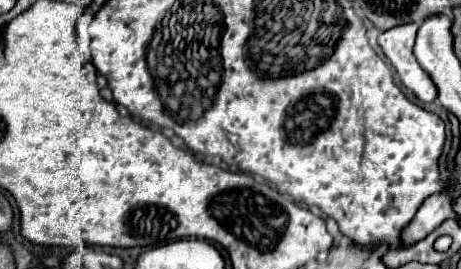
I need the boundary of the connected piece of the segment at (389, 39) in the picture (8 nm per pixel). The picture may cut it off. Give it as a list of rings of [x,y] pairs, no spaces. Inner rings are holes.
[[[410,22],[406,26],[394,26],[394,30],[384,30],[378,38],[384,54],[390,58],[396,68],[402,84],[410,88],[422,102],[434,102],[438,96],[438,88],[430,80],[430,76],[418,66],[412,46],[416,38],[418,24]]]

